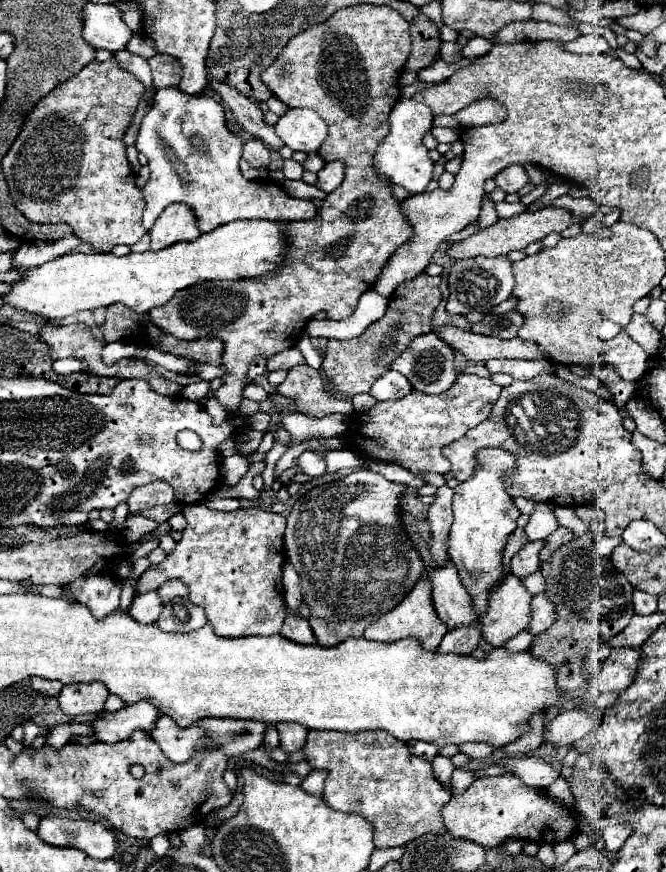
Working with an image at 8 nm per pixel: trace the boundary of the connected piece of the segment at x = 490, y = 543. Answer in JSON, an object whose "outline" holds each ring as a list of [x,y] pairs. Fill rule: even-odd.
{"outline":[[[480,448],[476,454],[476,472],[466,482],[454,488],[452,512],[454,522],[450,528],[450,558],[458,568],[458,574],[468,588],[476,614],[486,612],[488,592],[496,580],[504,576],[502,572],[502,550],[508,534],[516,530],[516,520],[520,516],[512,496],[506,490],[506,480],[516,472],[516,456],[502,448]]]}

